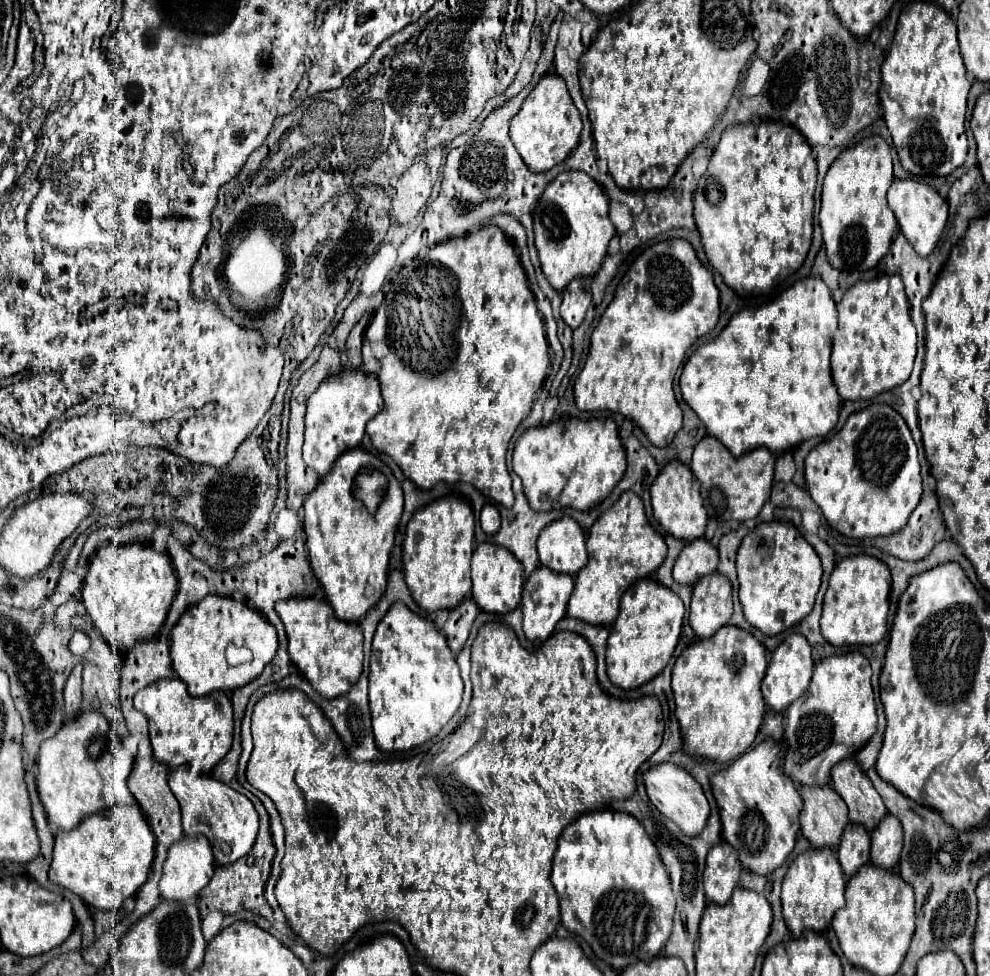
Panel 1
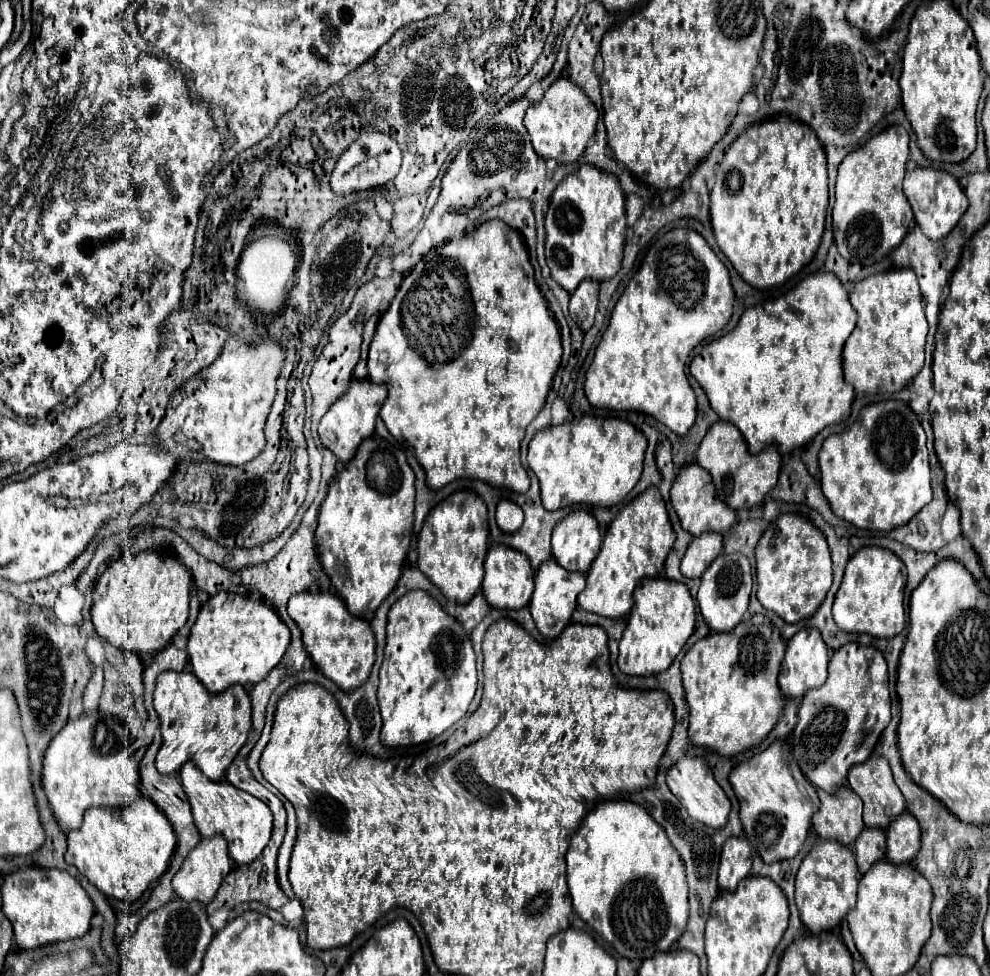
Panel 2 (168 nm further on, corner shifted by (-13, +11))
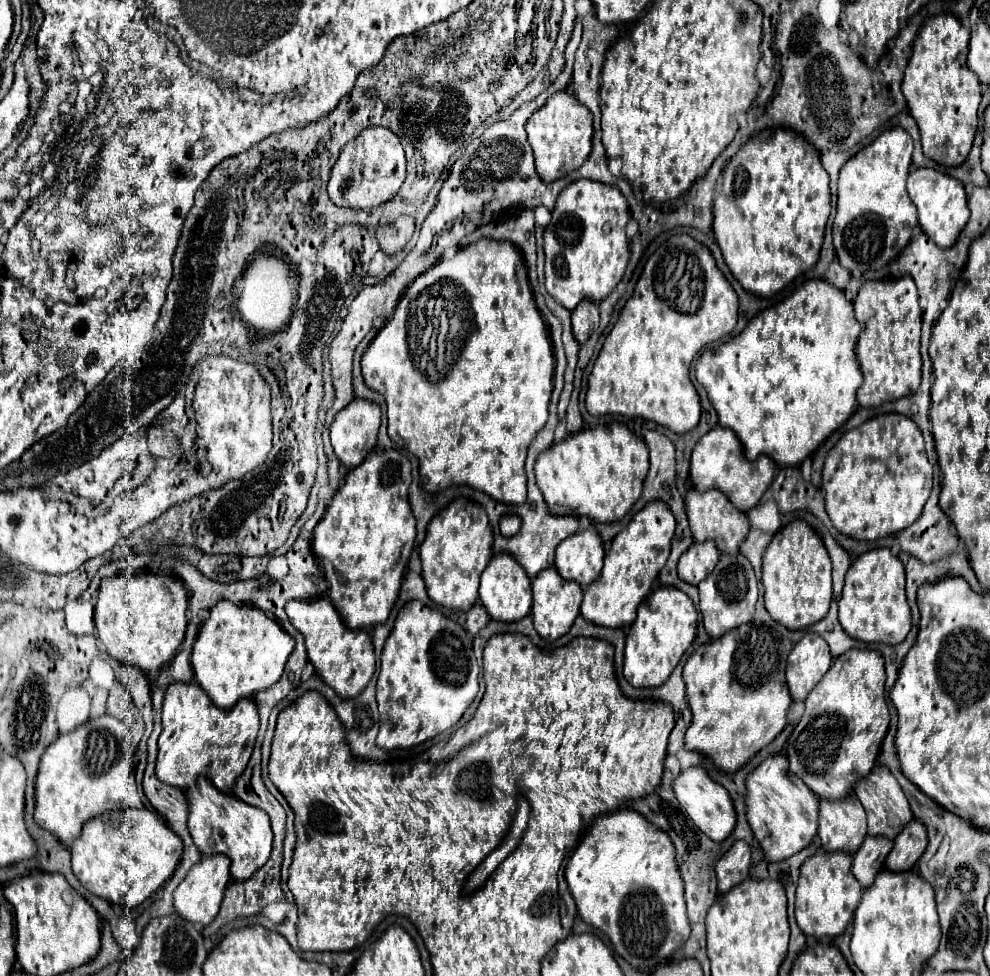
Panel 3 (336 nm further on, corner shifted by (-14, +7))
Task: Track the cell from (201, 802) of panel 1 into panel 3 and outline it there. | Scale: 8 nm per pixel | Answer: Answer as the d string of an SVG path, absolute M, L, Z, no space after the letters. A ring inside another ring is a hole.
M198 780L198 784L188 792L188 830L196 848L204 854L226 854L230 858L230 872L234 880L248 880L256 870L260 870L272 852L272 828L270 818L264 810L244 804L240 798L222 794L208 780Z

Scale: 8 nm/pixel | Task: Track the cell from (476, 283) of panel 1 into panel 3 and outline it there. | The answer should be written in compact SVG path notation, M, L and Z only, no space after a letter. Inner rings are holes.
M482 238L466 248L460 248L452 258L444 258L430 266L424 276L418 276L404 292L402 300L396 306L396 312L390 322L378 332L374 338L374 344L368 346L368 350L362 356L362 378L364 384L382 394L388 406L388 436L408 448L418 460L420 460L420 486L426 492L440 492L448 486L460 486L466 484L474 490L486 492L498 502L504 504L524 504L526 502L526 472L524 462L528 454L528 446L540 432L540 428L548 420L548 402L552 394L552 376L554 376L554 354L552 344L548 338L546 324L534 304L528 272L524 266L524 260L514 244L508 244L506 240L490 240Z

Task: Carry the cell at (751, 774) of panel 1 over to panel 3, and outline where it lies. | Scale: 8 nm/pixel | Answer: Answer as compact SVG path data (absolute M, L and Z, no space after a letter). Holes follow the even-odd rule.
M782 754L766 758L748 776L748 780L746 780L746 812L748 812L748 822L752 826L754 838L760 842L760 846L766 854L766 860L770 860L770 862L780 862L780 860L794 856L796 852L800 852L802 848L806 848L810 844L810 840L814 838L814 834L818 830L818 798L798 776L788 772L788 760Z

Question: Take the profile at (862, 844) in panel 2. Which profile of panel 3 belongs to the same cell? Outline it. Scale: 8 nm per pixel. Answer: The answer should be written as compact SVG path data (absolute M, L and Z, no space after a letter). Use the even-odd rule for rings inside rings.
M866 836L860 850L854 854L854 864L852 864L852 872L864 888L868 888L876 878L876 874L884 870L884 860L890 850L892 850L892 840L882 836Z

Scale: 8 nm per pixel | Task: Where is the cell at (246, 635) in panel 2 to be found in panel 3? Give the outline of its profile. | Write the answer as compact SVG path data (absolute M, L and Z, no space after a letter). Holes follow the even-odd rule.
M228 600L218 602L198 632L192 650L192 668L198 684L208 692L218 708L232 708L236 700L250 698L276 684L284 672L288 656L294 650L294 638L286 634L276 620L254 606L236 606Z

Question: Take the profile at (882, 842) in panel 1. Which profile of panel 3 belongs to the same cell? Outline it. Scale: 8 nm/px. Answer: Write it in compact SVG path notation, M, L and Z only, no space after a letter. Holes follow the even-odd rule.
M912 820L894 840L894 848L888 854L886 868L892 872L912 870L928 846L926 828L920 820Z

